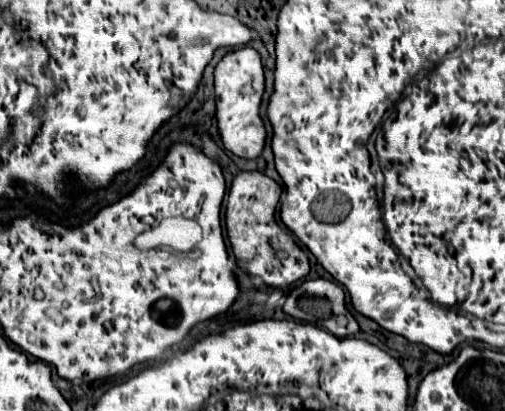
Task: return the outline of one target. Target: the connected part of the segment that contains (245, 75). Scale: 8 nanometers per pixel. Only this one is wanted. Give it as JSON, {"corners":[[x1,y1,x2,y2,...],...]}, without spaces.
{"corners":[[243,46,231,50,215,68,215,94,217,94,217,120,223,144,229,152,243,158,257,158,263,152,267,130,261,116,261,100,265,94,263,62,255,48]]}

